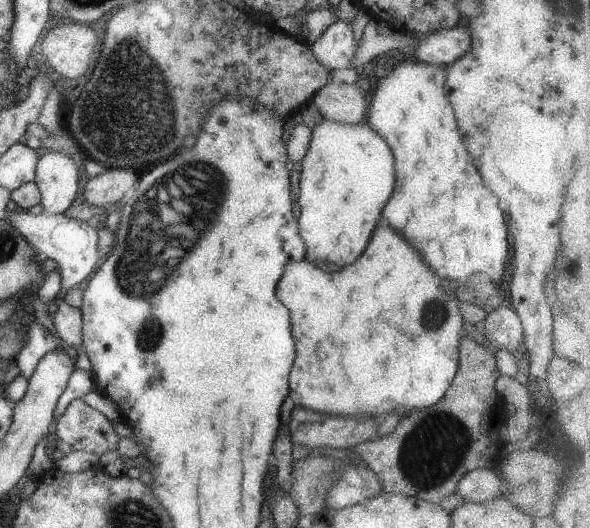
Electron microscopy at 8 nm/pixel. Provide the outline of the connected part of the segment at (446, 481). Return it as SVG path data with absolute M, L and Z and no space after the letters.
M466 337L460 342L460 353L458 354L458 369L454 379L451 381L451 386L445 391L445 394L435 404L422 409L411 409L409 414L401 419L401 421L395 427L393 432L384 437L375 438L373 441L365 441L359 443L354 452L359 454L367 468L371 469L379 477L382 490L386 493L401 493L410 497L419 497L430 503L440 503L446 496L456 492L457 483L461 480L464 474L467 474L473 469L486 469L495 468L497 456L499 455L500 448L502 446L499 433L495 430L499 430L499 422L501 422L501 400L499 400L499 393L496 389L496 380L500 376L499 369L496 365L496 357L494 352L489 352L484 346L477 343L474 338Z

